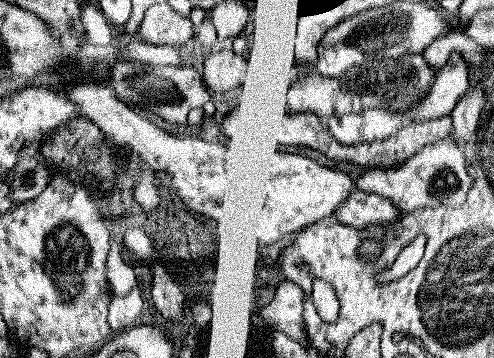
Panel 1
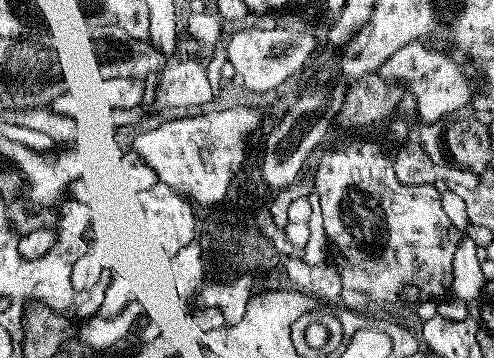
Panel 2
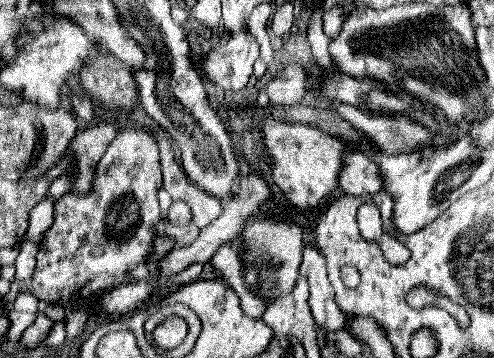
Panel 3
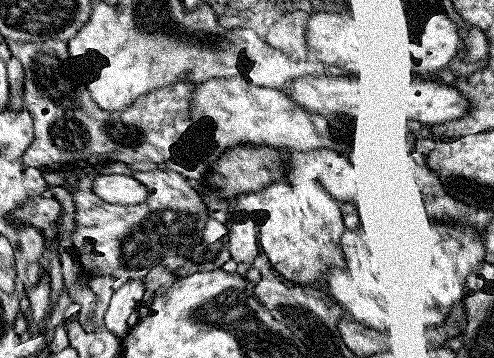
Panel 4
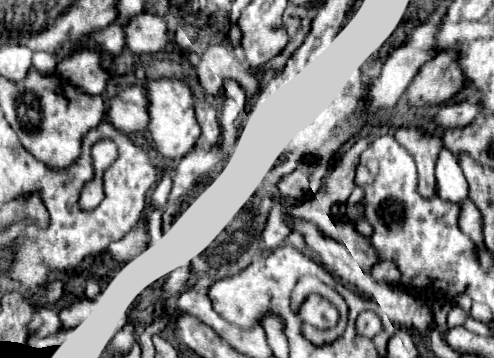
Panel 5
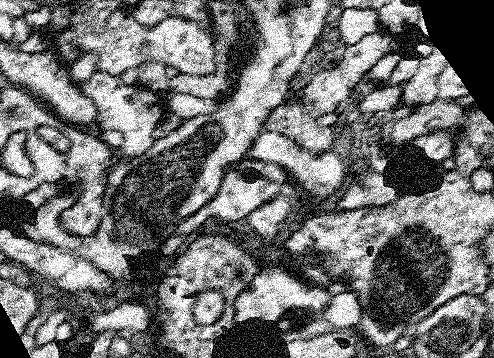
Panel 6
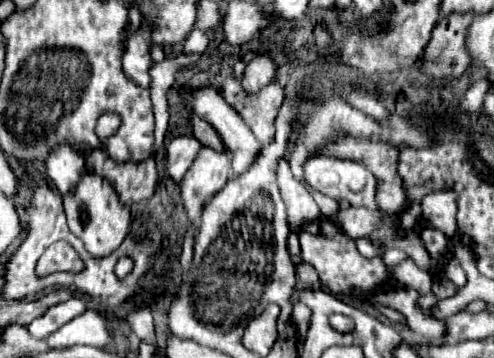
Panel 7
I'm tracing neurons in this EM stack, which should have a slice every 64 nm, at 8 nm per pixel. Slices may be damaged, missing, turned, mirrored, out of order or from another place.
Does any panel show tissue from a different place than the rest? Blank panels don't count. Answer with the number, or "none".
4

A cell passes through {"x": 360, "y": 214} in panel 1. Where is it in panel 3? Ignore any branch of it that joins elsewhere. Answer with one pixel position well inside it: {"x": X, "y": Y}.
{"x": 361, "y": 178}

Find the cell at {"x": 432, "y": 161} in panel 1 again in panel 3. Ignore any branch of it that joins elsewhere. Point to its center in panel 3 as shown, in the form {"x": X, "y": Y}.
{"x": 429, "y": 184}

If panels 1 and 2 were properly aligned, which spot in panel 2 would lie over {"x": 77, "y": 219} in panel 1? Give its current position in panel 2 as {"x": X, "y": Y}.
{"x": 343, "y": 187}

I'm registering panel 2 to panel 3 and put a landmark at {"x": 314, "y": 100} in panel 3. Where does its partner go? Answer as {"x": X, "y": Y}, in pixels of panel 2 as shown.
{"x": 169, "y": 102}

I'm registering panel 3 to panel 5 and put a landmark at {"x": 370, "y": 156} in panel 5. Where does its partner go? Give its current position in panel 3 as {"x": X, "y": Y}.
{"x": 149, "y": 147}

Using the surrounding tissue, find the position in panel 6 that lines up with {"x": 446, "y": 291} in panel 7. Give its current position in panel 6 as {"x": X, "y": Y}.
{"x": 42, "y": 30}

